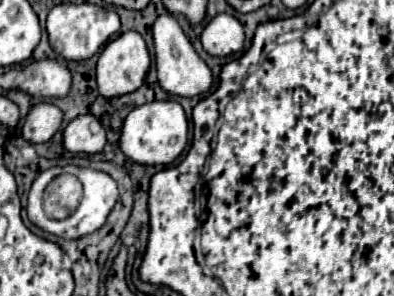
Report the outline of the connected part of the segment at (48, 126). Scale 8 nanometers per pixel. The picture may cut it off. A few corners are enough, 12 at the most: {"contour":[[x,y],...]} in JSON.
{"contour":[[37,104],[27,114],[23,138],[43,144],[63,122],[55,104]]}

